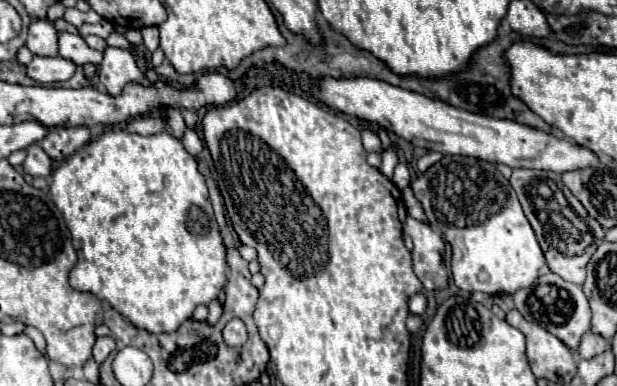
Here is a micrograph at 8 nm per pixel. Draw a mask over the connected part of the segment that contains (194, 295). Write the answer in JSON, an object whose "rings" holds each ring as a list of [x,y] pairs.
{"rings":[[[118,128],[100,135],[98,139],[86,143],[80,151],[70,155],[52,173],[50,197],[56,203],[56,207],[62,211],[64,221],[66,221],[70,233],[72,233],[72,245],[74,245],[76,253],[78,253],[78,261],[76,261],[76,265],[70,271],[72,287],[76,287],[78,291],[90,291],[98,299],[108,301],[132,325],[144,327],[146,331],[152,331],[152,333],[174,331],[186,317],[192,315],[196,305],[208,305],[222,291],[222,287],[226,283],[226,249],[224,249],[224,243],[222,243],[222,237],[218,233],[218,225],[216,225],[216,219],[214,219],[214,213],[212,213],[208,187],[206,187],[206,181],[204,181],[202,173],[198,171],[196,159],[170,133],[162,131],[162,133],[156,133],[156,135],[142,137],[138,133],[128,133],[125,129]]]}

